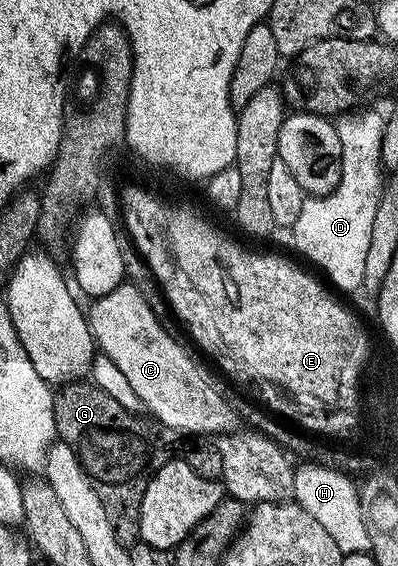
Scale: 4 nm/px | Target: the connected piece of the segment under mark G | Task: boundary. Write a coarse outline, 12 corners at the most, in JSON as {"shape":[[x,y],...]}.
{"shape":[[93,383],[54,393],[57,440],[97,486],[116,542],[172,457],[167,430]]}

